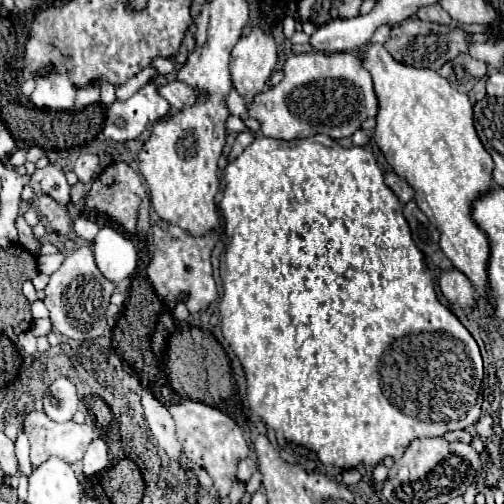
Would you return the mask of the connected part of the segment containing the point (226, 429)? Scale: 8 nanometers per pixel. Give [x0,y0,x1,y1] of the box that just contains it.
[168,401,258,499]

